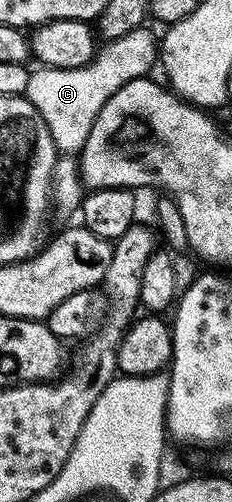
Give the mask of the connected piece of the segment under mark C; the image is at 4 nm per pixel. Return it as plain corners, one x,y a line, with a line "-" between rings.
141,26
119,39
105,43
93,61
75,70
31,69
24,97
48,124
54,147
63,155
74,156
81,151
84,140
88,140
88,132
92,132
92,124
96,124
100,108
124,84
145,77
153,64
155,67
157,60
157,37
154,38
147,27

